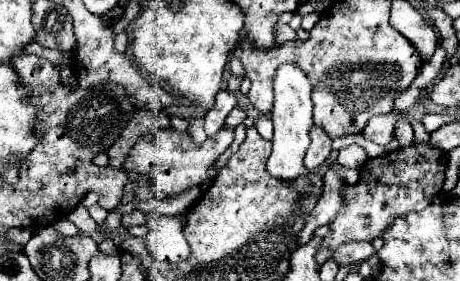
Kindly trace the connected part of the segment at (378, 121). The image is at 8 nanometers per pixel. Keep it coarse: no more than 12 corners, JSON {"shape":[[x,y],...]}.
{"shape":[[404,112],[373,116],[362,131],[366,140],[386,146]]}

